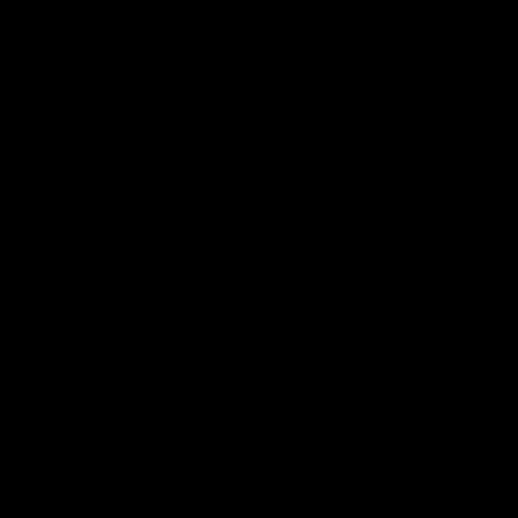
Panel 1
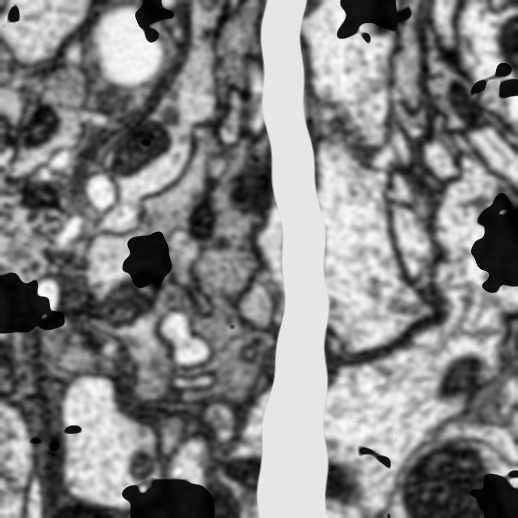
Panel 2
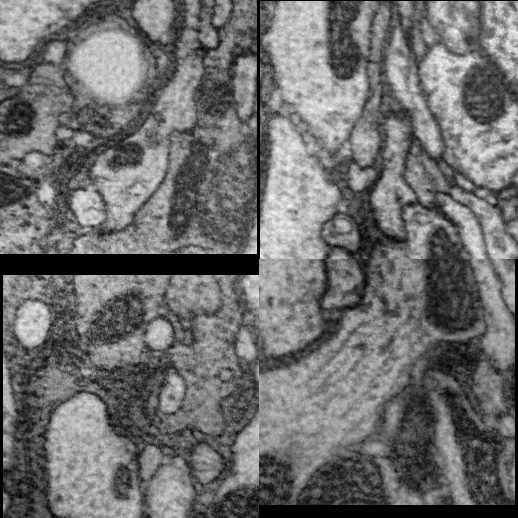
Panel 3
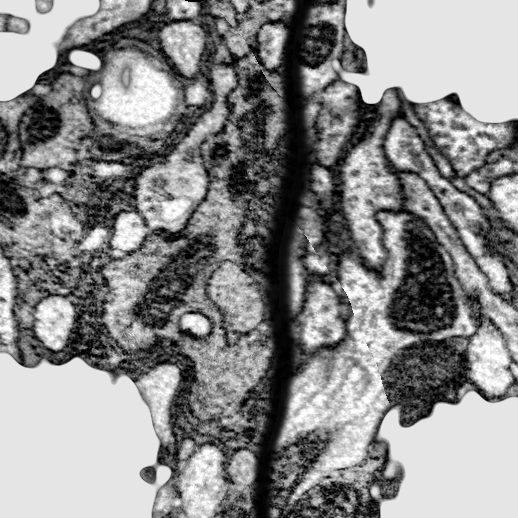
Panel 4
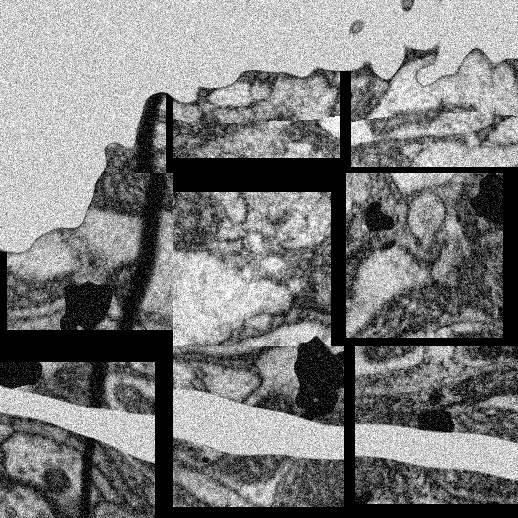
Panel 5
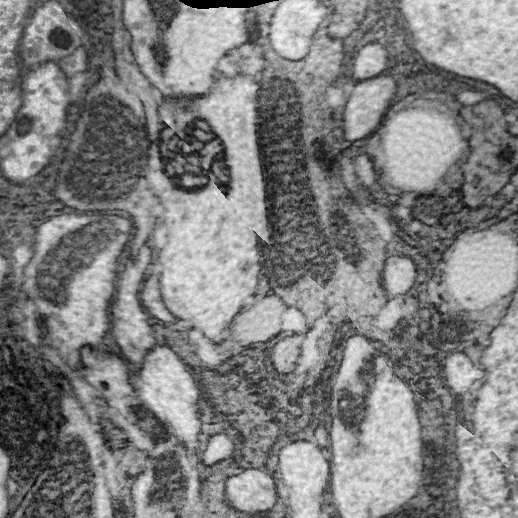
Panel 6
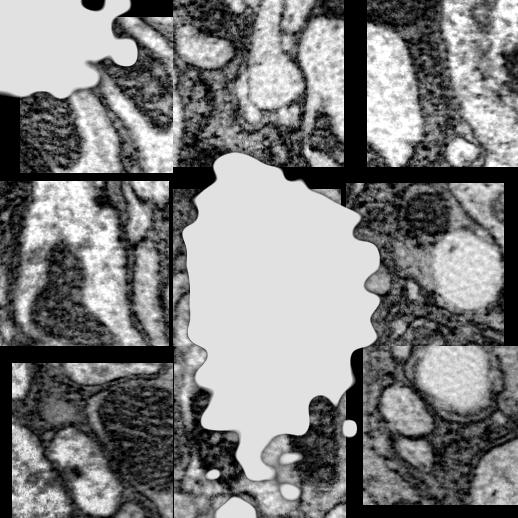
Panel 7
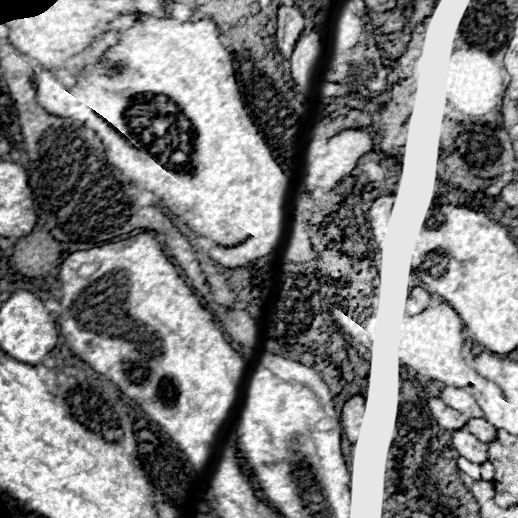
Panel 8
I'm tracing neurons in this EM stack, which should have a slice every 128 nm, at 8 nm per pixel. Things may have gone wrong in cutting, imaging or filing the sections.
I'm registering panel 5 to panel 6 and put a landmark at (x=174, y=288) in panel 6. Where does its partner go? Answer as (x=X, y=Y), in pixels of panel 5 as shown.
(x=184, y=338)

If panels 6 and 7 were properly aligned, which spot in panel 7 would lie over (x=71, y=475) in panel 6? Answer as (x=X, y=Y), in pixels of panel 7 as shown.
(x=55, y=126)

